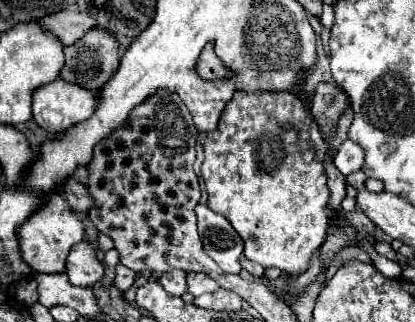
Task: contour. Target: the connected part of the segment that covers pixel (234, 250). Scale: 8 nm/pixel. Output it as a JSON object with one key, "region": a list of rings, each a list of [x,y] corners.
{"region":[[[205,203],[195,207],[197,213],[197,227],[203,241],[207,255],[225,271],[225,273],[239,273],[239,257],[243,253],[243,241],[239,233],[231,227],[231,223],[223,217],[213,213]]]}

